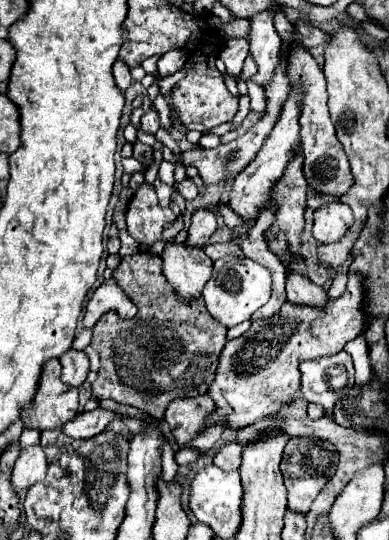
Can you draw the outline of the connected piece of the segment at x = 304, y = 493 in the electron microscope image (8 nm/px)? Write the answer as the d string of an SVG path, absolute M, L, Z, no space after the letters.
M290 438L282 456L282 476L288 488L288 510L306 516L318 492L328 484L338 466L338 452L332 444L318 438Z

